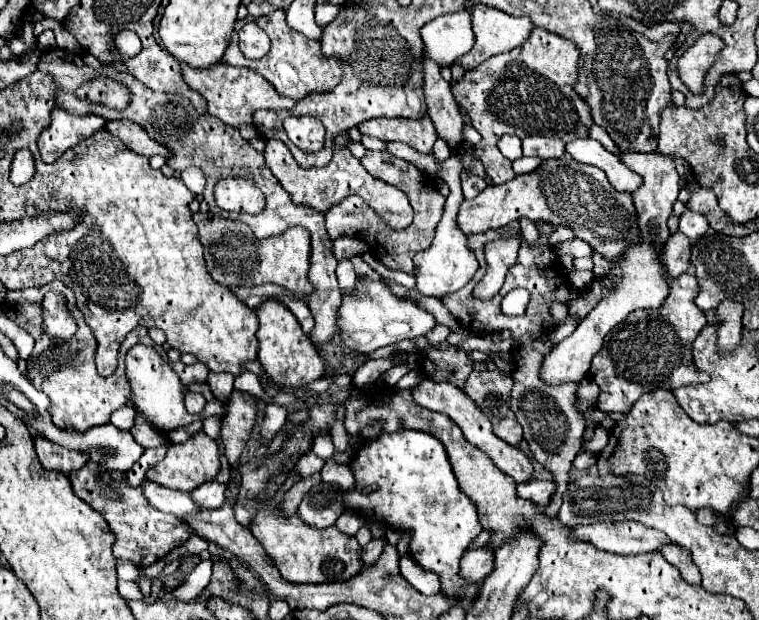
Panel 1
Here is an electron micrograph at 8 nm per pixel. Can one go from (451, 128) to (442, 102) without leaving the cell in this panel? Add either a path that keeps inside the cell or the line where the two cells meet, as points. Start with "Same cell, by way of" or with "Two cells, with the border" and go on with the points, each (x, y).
Same cell, by way of (454, 116)

